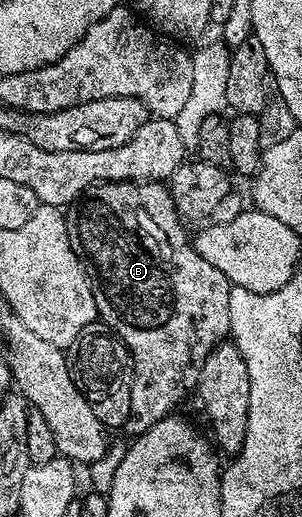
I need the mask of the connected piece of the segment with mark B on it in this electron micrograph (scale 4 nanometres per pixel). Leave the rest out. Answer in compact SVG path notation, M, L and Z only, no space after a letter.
M110 182L95 184L67 209L70 246L86 265L92 281L94 311L128 347L132 356L129 437L141 436L154 422L169 415L172 408L200 382L200 371L208 355L229 335L228 307L230 290L226 274L198 254L185 221L180 219L174 198L164 182Z

